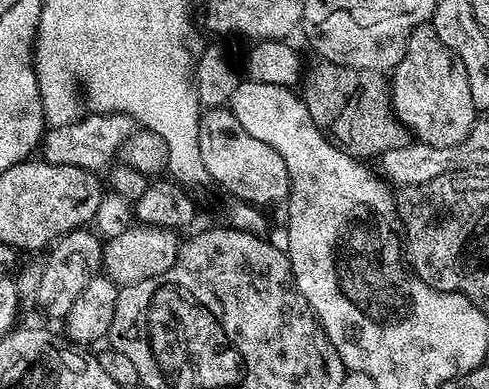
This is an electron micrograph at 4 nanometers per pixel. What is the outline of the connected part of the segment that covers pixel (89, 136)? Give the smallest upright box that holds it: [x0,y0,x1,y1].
[39,112,135,173]

